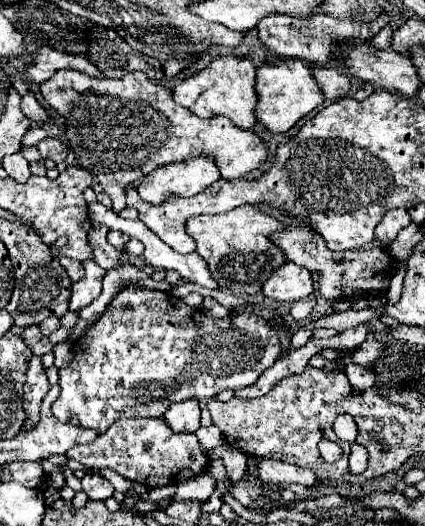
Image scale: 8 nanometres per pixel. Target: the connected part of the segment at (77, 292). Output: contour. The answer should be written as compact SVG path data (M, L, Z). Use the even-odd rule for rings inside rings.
M94 260L82 262L82 268L86 270L84 280L72 284L72 298L70 298L70 312L78 312L80 308L88 306L92 300L98 298L102 290L102 274L106 274L104 268L100 268Z

